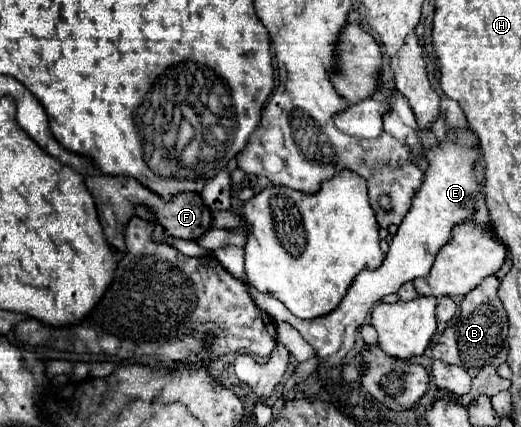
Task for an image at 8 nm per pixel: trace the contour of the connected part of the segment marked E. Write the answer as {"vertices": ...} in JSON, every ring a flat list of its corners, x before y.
{"vertices":[[456,128,448,134,442,144,432,146,422,152,422,156,428,162,424,180,422,180,420,188,416,190,416,196,412,198,410,210,404,216,404,220,398,228,398,234,390,242,390,252,384,258,382,266,376,270,360,272,356,276,356,280,352,282,348,294,344,296,344,300,340,302,340,306,334,312,330,312,322,318,314,318,314,320,300,320,292,312,288,312,288,308,284,308,284,304,280,300,276,300,270,294,262,294,250,286,250,296,258,308,268,312,274,320,284,320,284,322,292,324,304,336,304,340,308,340,316,348,316,356,324,360,324,364,320,366,322,370,326,370,334,364,340,364,342,358,350,352,350,348,356,342,358,326,362,326,362,322,370,314,372,304,382,300,388,294,398,292,402,284,426,276,434,264,438,250,452,238,454,226,464,224,474,214,476,198,480,194,478,180,474,176,476,160,480,156,480,146,478,146,480,140,470,128,468,130]]}

